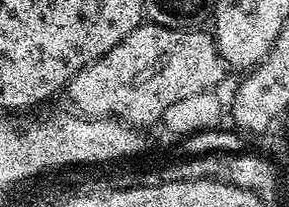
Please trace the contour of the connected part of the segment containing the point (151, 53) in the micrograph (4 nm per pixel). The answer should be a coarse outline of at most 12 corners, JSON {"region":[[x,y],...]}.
{"region":[[150,23],[77,71],[87,119],[158,126],[229,73],[214,36]]}

